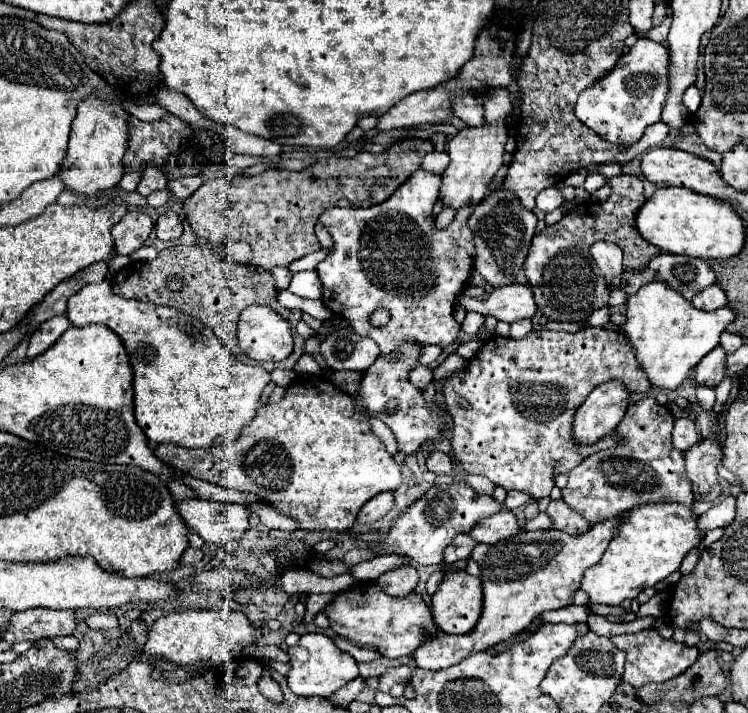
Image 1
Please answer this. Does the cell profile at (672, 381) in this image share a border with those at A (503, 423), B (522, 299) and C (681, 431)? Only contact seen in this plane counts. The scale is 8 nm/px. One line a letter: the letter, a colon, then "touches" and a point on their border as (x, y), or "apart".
A: touches (636, 358)
B: apart
C: apart

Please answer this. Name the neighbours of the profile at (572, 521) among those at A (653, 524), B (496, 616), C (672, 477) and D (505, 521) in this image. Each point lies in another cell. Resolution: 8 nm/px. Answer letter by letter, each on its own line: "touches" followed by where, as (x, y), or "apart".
A: apart
B: touches (569, 533)
C: touches (576, 511)
D: apart

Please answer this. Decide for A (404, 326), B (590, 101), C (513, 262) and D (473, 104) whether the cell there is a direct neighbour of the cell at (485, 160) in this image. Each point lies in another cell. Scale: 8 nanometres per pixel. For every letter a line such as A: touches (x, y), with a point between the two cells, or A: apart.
A: touches (439, 186)
B: apart
C: touches (485, 196)
D: touches (484, 116)

